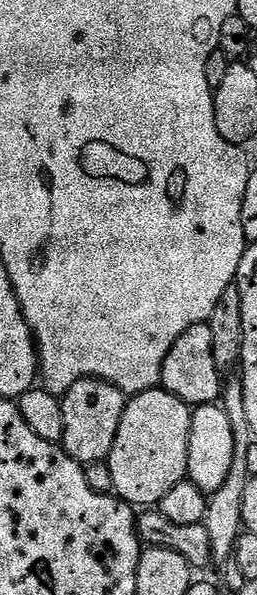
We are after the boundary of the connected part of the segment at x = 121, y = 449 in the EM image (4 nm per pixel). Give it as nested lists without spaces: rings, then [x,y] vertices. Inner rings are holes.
[[[161,388],[146,390],[127,401],[108,459],[117,497],[135,508],[154,508],[174,485],[187,481],[191,413],[184,400]]]

